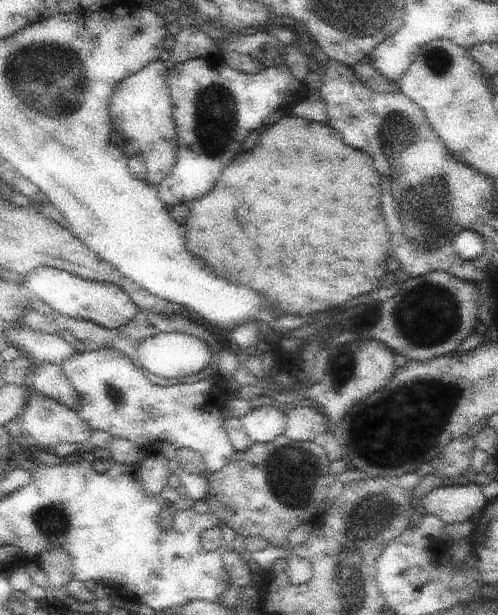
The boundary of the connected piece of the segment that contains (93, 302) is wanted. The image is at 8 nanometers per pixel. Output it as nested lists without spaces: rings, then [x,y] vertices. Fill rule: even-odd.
[[[42,266],[25,275],[30,291],[34,291],[36,297],[48,303],[54,312],[64,316],[88,320],[111,330],[128,325],[139,312],[131,297],[116,284],[92,281],[48,266]]]

